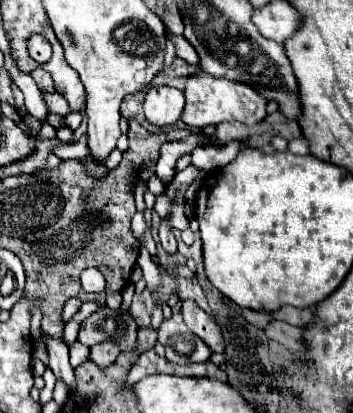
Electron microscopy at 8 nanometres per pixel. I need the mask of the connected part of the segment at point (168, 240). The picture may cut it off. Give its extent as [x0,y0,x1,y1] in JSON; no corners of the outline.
[160,220,176,254]

